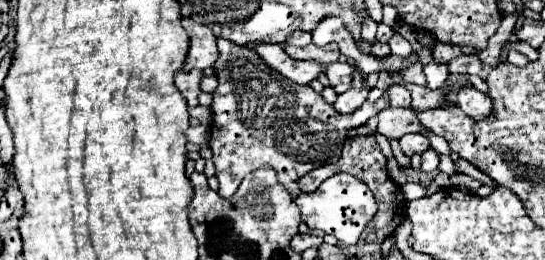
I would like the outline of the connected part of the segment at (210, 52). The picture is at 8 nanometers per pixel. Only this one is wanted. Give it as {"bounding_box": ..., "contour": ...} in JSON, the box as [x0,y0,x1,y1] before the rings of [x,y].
{"bounding_box":[183,17,219,71],"contour":[[[185,17],[183,19],[183,27],[191,39],[191,47],[189,47],[189,55],[185,59],[185,71],[191,69],[207,69],[213,67],[213,63],[219,59],[219,51],[217,51],[217,37],[213,35],[213,31],[201,23],[195,23],[193,19]]]}

